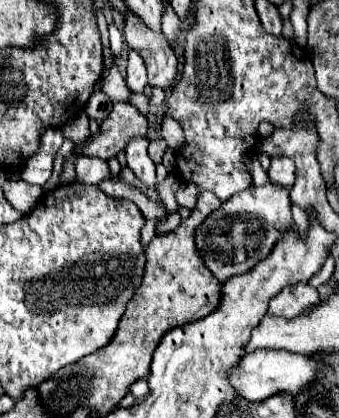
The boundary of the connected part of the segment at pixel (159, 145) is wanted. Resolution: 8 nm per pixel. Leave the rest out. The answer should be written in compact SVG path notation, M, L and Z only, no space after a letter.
M159 138L159 140L155 140L155 142L149 144L149 156L151 156L155 162L161 162L165 148L167 148L167 142L165 142L163 138Z

